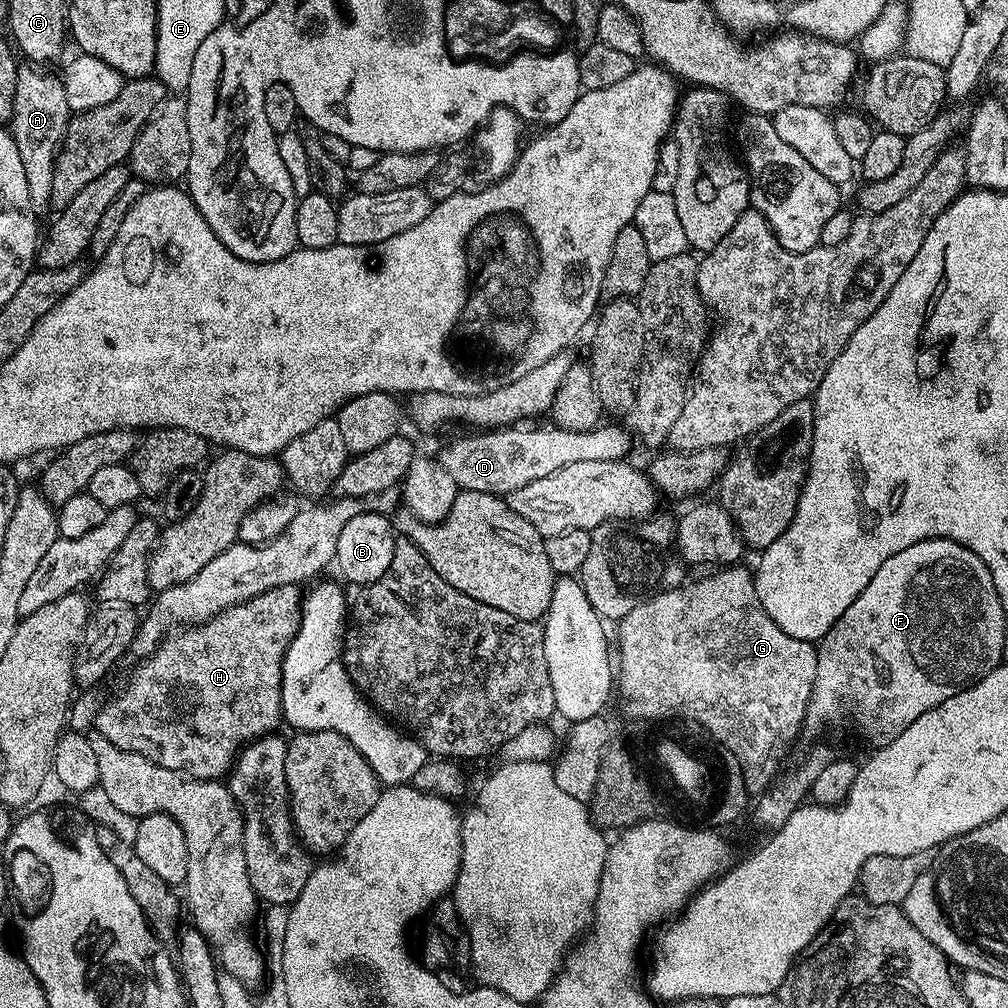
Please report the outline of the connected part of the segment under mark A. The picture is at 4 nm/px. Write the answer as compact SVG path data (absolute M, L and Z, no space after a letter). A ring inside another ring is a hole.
M36 66L17 67L10 131L22 158L26 186L30 190L30 202L38 214L49 211L52 202L56 153L60 151L60 144L68 133L69 119L66 90L61 77L56 74L51 76L48 70L41 70Z

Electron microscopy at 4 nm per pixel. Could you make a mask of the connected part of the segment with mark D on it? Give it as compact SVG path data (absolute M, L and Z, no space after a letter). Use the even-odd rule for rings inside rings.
M612 424L597 426L591 432L582 430L566 430L549 426L549 428L528 428L532 426L503 426L495 430L486 430L481 434L472 434L462 440L448 444L438 453L438 459L446 474L454 478L454 482L465 492L495 492L507 494L528 486L530 482L538 482L538 478L546 478L546 474L554 474L554 470L562 470L562 466L571 466L574 462L610 462L623 460L629 454L633 433L627 427L618 428Z

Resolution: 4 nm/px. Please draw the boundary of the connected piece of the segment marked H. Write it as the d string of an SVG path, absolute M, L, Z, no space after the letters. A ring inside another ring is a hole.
M295 584L275 588L211 616L205 624L185 627L165 639L152 655L137 663L140 665L133 670L128 685L113 700L99 705L94 717L95 731L114 742L118 750L142 754L142 758L150 758L150 762L166 766L166 770L183 772L195 780L227 777L244 745L281 727L282 662L300 625L300 591Z

